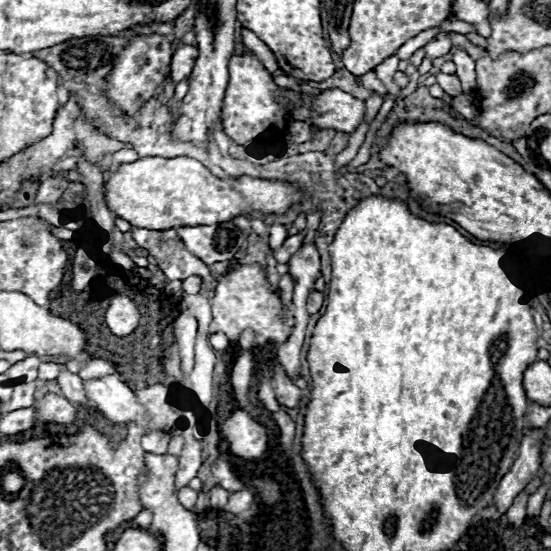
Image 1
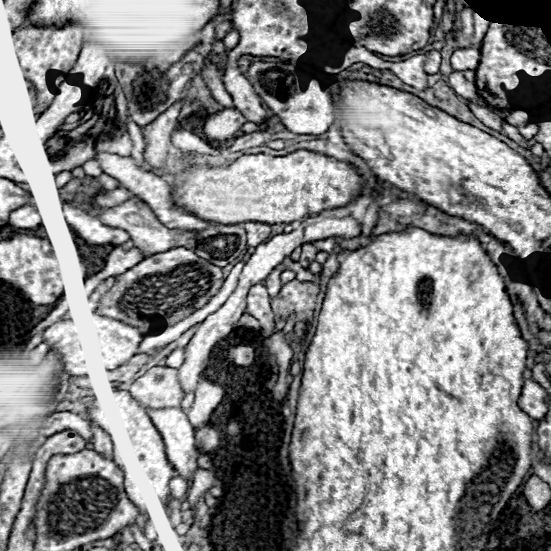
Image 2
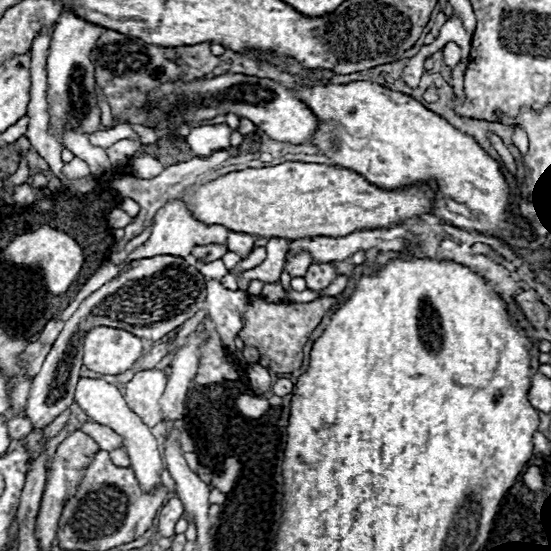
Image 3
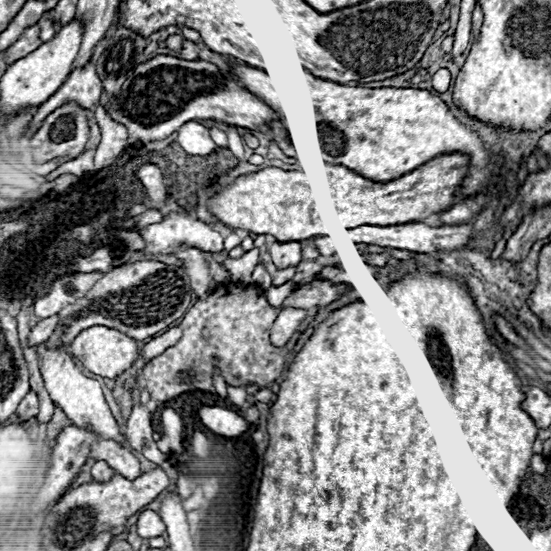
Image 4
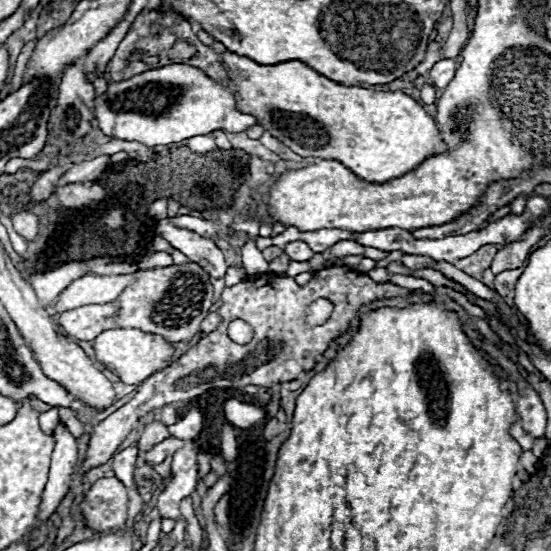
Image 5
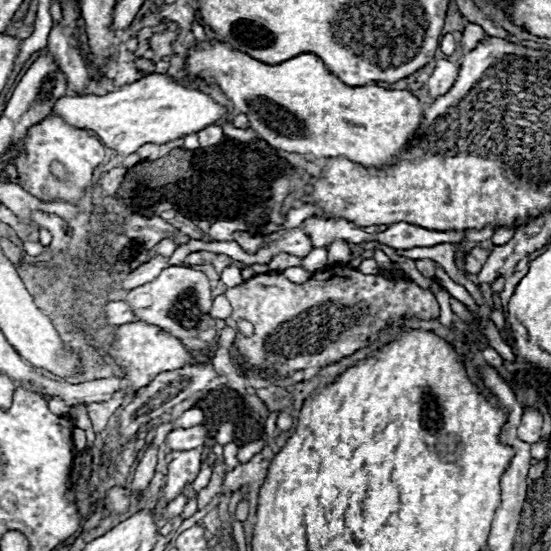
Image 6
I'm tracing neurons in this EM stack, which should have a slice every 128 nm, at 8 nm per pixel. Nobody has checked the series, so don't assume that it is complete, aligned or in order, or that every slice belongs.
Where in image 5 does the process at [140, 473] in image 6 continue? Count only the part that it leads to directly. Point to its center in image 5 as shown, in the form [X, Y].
[155, 432]

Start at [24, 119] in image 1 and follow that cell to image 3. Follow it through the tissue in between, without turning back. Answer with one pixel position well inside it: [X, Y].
[13, 35]

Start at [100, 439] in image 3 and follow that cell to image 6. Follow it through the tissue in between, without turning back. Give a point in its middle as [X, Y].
[180, 440]

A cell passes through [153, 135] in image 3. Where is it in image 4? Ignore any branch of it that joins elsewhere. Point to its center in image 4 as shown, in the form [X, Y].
[114, 138]

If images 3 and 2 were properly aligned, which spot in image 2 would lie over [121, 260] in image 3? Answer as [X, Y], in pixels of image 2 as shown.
[130, 258]

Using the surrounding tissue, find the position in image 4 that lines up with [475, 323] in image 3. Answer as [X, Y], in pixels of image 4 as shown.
[477, 333]

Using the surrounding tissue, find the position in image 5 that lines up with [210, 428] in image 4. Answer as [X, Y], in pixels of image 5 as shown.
[234, 416]

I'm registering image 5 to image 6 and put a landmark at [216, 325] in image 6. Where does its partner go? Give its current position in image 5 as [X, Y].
[216, 328]

